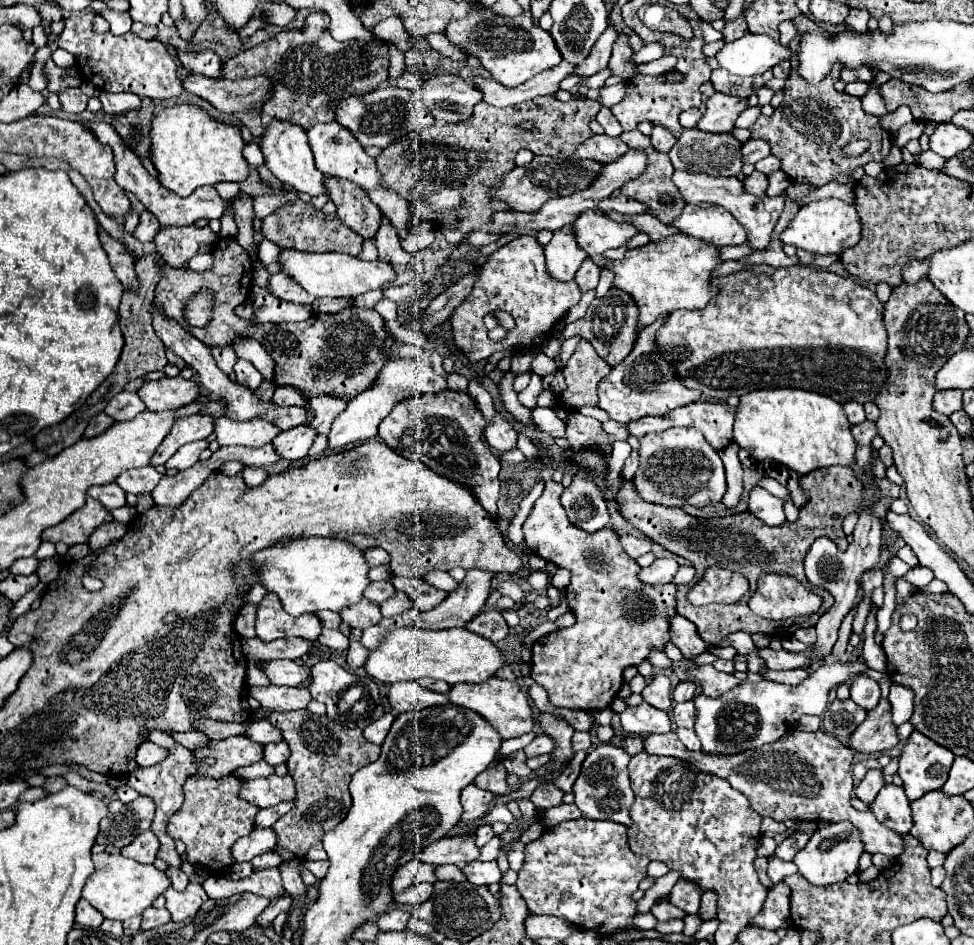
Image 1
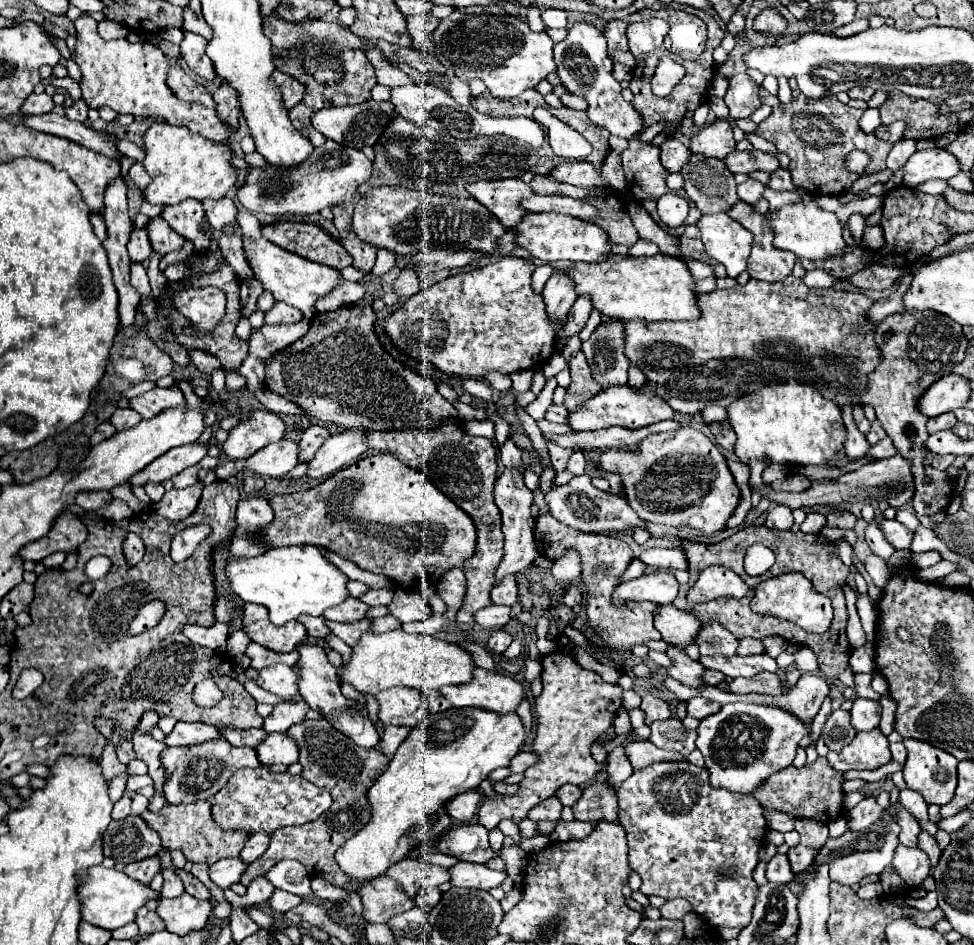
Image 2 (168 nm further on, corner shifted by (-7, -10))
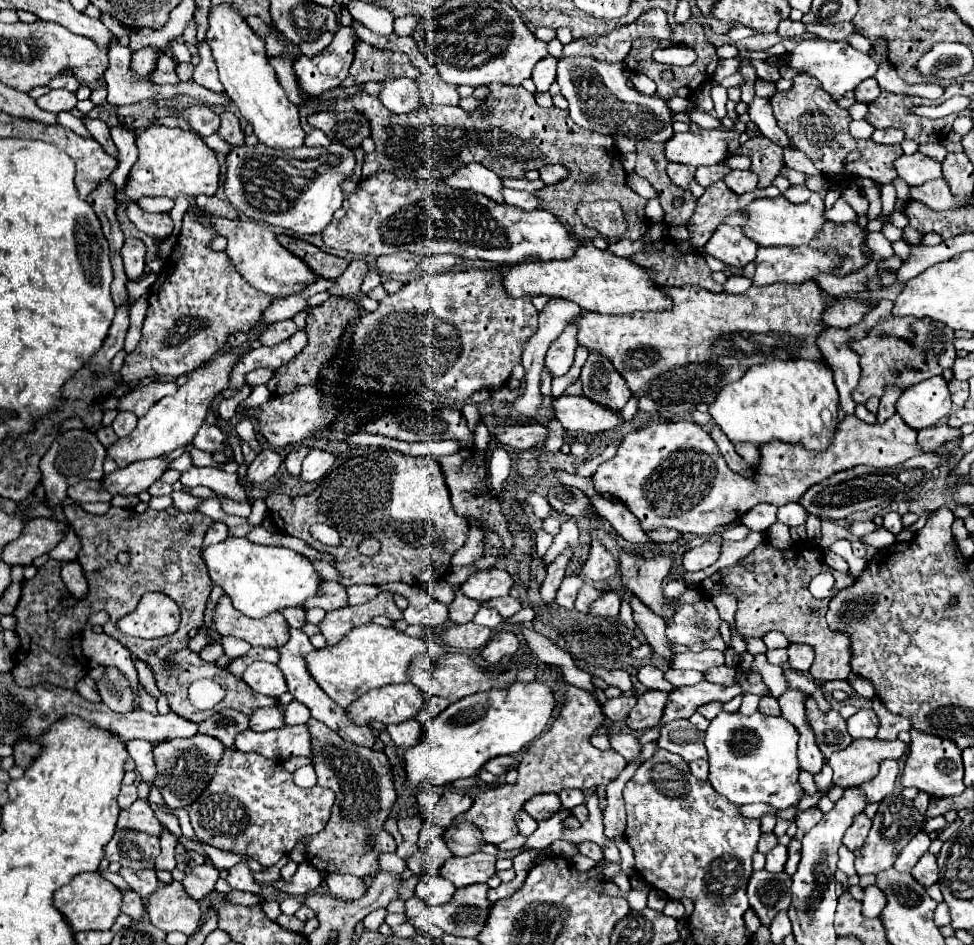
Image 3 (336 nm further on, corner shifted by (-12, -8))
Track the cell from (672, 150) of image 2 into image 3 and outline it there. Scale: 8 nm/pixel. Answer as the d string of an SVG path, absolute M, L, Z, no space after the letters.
M669 162L669 164L667 164L667 174L669 174L669 178L671 178L677 186L687 188L689 180L691 180L693 174L695 174L695 168L693 168L693 166L679 164L679 162Z

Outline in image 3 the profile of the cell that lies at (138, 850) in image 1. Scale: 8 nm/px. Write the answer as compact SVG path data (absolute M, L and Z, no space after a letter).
M121 868L119 874L127 880L127 884L141 896L141 898L147 898L149 894L153 894L153 890L157 890L159 886L159 880L157 880L157 874L155 870L125 870Z

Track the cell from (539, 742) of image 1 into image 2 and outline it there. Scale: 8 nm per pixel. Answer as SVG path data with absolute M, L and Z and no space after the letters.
M518 752L514 758L512 758L512 762L510 762L510 766L508 766L508 770L510 770L510 774L518 774L518 772L524 772L526 768L530 768L532 764L536 764L536 760L534 760L534 756L536 754L532 754L532 752Z

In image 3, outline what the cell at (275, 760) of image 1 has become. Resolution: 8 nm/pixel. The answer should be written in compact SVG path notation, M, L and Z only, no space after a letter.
M285 726L269 732L247 730L237 736L235 748L241 752L257 752L271 760L287 760L291 756L311 756L307 726Z

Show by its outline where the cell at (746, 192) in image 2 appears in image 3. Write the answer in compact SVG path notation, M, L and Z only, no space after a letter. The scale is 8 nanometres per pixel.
M733 170L723 180L737 194L753 192L757 188L757 174L753 174L751 170Z

